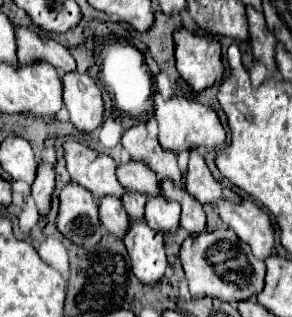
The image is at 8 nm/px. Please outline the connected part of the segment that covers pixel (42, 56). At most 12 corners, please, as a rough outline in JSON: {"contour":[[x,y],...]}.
{"contour":[[17,28],[21,64],[47,62],[75,72],[69,50],[45,34]]}

